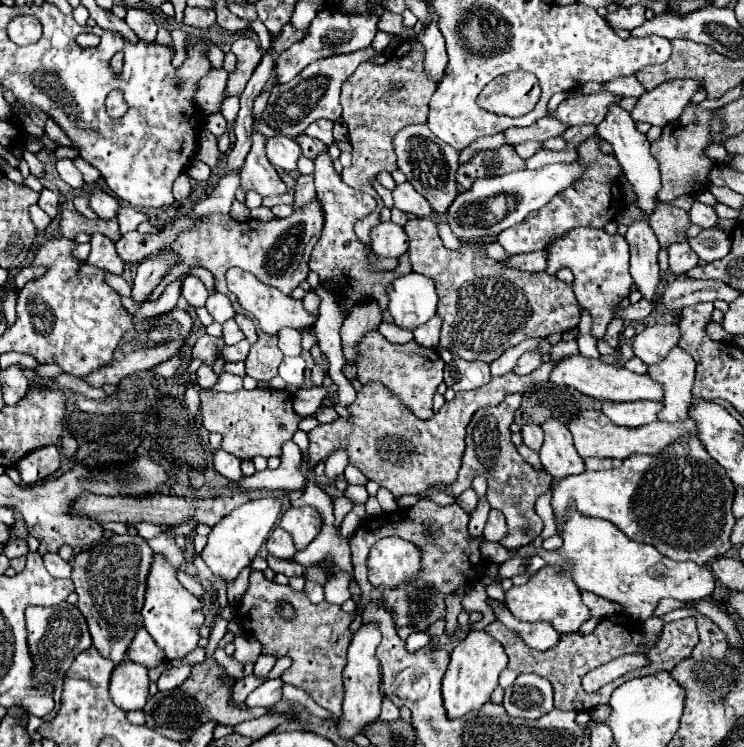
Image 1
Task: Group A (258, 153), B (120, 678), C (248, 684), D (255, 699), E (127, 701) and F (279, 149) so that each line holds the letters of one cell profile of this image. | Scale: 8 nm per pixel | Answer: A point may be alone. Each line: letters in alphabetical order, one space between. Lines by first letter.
A
B E
C
D
F

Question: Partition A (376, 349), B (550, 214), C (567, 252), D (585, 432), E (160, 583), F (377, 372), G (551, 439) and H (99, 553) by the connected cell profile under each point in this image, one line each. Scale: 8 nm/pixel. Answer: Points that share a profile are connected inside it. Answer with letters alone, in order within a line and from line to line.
A F
B
C
D
E
G
H

